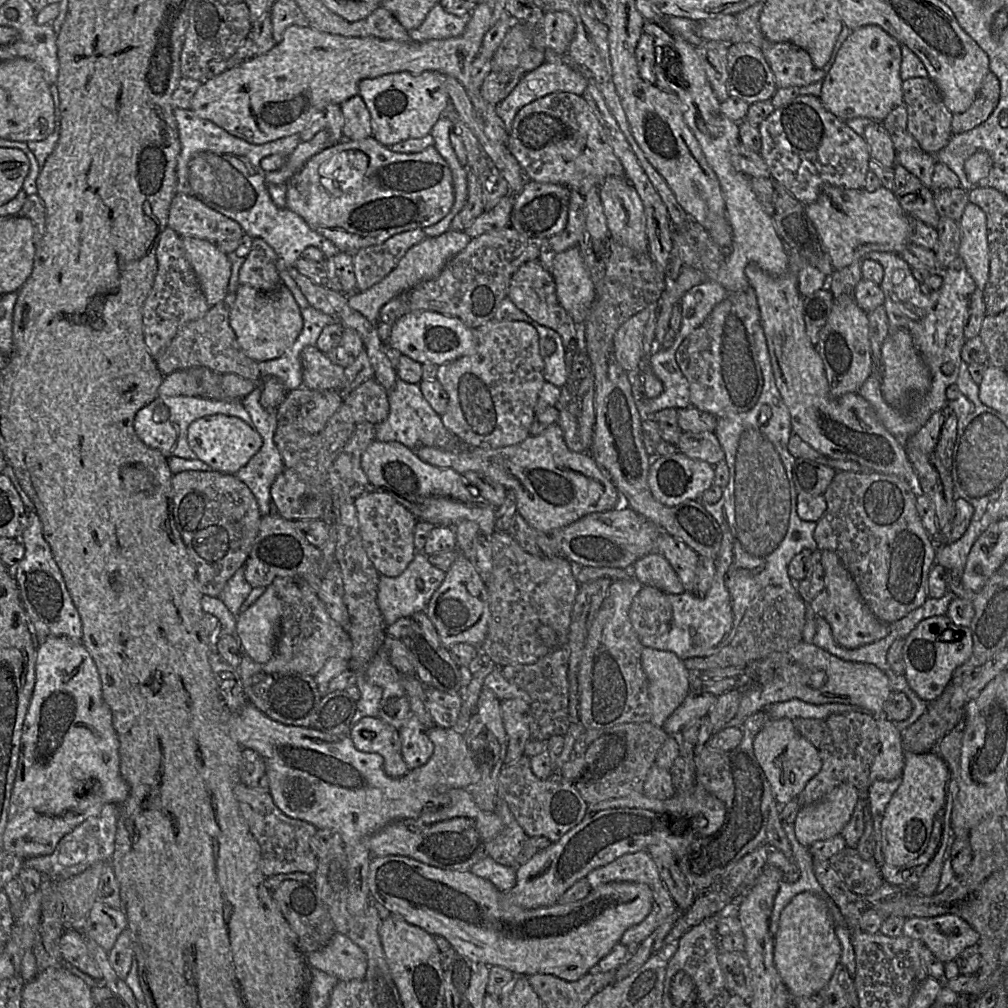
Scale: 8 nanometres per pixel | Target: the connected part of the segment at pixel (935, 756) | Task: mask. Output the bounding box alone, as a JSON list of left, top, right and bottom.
[881,751,949,865]

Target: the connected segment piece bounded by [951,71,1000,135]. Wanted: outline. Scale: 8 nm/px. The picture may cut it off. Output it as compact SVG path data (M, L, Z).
M990 71L983 79L980 90L970 108L963 113L953 115L952 135L965 133L986 121L997 107L999 97L999 80Z

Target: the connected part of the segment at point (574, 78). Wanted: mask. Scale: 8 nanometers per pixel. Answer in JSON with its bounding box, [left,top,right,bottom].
[495,62,588,134]

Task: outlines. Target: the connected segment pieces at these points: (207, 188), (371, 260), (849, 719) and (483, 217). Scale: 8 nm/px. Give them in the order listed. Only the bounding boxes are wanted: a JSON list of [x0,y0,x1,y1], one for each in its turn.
[[174,108,341,270],[353,229,426,291],[794,711,880,806],[464,197,512,238]]

